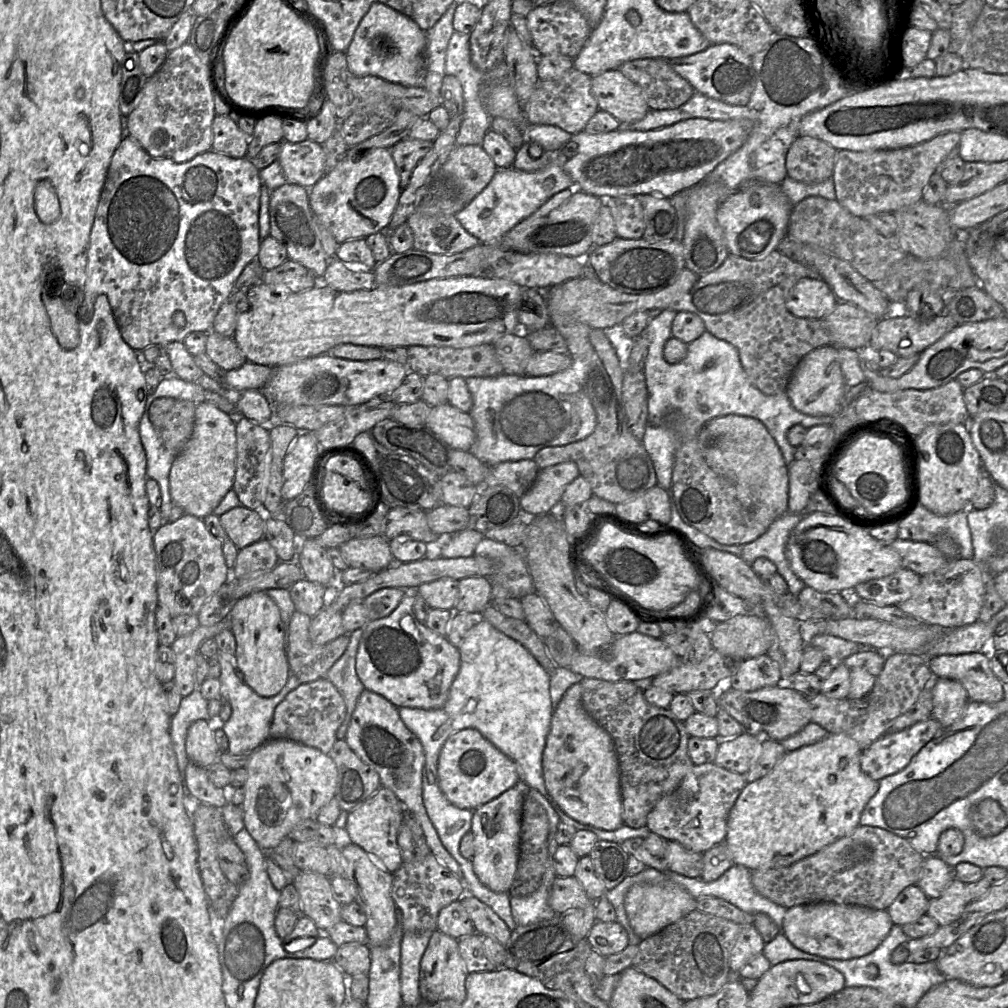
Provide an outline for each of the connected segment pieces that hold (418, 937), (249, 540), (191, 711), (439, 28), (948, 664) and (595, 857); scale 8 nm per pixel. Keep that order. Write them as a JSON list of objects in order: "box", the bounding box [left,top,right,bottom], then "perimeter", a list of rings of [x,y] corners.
[{"box":[400,932,433,1007],"perimeter":[[[404,932],[400,946],[400,994],[403,1007],[419,1006],[420,961],[433,932]]]},{"box":[219,505,265,550],"perimeter":[[[242,505],[219,517],[227,537],[240,550],[264,538],[265,514]]]},{"box":[170,688,210,780],"perimeter":[[[196,688],[188,696],[182,697],[180,707],[171,718],[170,736],[176,755],[176,762],[184,780],[184,771],[190,760],[186,753],[186,736],[190,726],[197,720],[210,720],[208,701]]]},{"box":[423,1,458,96],"perimeter":[[[454,1],[439,21],[426,32],[426,72],[423,86],[435,96],[440,95],[443,78],[446,75],[446,50],[454,34],[453,18],[458,4]]]},{"box":[927,652,1003,704],"perimeter":[[[988,652],[939,655],[927,659],[935,678],[960,682],[970,701],[994,704],[1003,700],[1003,683],[991,669]]]},{"box":[589,840,629,891],"perimeter":[[[599,840],[589,854],[598,878],[607,891],[614,889],[627,876],[629,854],[621,844]]]}]

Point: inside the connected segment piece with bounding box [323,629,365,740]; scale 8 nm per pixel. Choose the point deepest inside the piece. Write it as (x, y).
(342, 674)

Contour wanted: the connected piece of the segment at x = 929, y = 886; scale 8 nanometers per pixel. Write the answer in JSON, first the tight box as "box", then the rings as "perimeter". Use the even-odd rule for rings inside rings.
{"box":[917,855,954,899],"perimeter":[[[938,855],[924,856],[917,886],[929,899],[939,898],[954,879],[954,871]]]}

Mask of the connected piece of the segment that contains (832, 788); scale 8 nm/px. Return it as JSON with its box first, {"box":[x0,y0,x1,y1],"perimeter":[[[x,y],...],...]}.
{"box":[724,734,879,871],"perimeter":[[[828,734],[824,739],[815,744],[787,752],[766,776],[747,783],[738,796],[727,819],[727,833],[724,842],[732,855],[734,865],[746,867],[750,871],[787,867],[852,834],[860,825],[860,817],[865,806],[879,789],[879,781],[873,780],[861,769],[860,757],[862,751],[859,744],[849,736],[845,734]]]}

